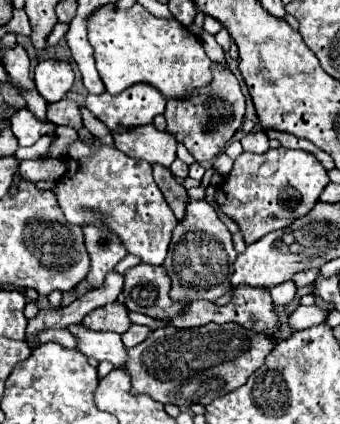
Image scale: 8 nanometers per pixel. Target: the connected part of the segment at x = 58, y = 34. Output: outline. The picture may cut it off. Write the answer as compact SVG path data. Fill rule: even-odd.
M56 23L52 32L47 38L47 45L48 46L55 46L58 42L66 35L69 29L69 24L65 23Z

